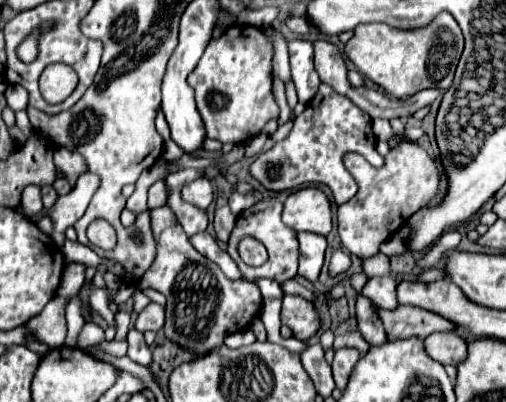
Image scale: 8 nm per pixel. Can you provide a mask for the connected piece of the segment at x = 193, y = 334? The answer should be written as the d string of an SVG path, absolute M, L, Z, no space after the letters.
M169 205L151 211L151 229L157 243L157 257L137 287L141 291L143 287L153 287L167 297L167 319L163 327L167 339L197 355L205 355L207 351L219 349L229 333L249 327L261 311L263 297L259 287L251 281L229 281L217 265L197 253Z

